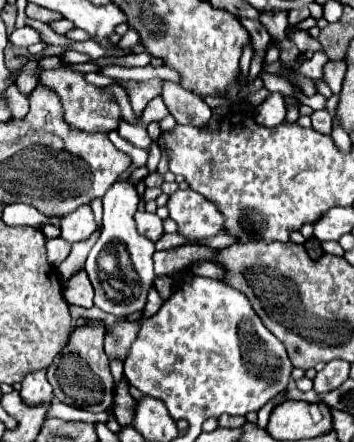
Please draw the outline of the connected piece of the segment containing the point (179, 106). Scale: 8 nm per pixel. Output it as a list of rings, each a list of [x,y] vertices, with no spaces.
[[[163,80],[163,92],[161,92],[171,116],[177,120],[177,124],[191,124],[201,126],[211,118],[211,108],[197,98],[195,94],[183,90],[179,84]]]

